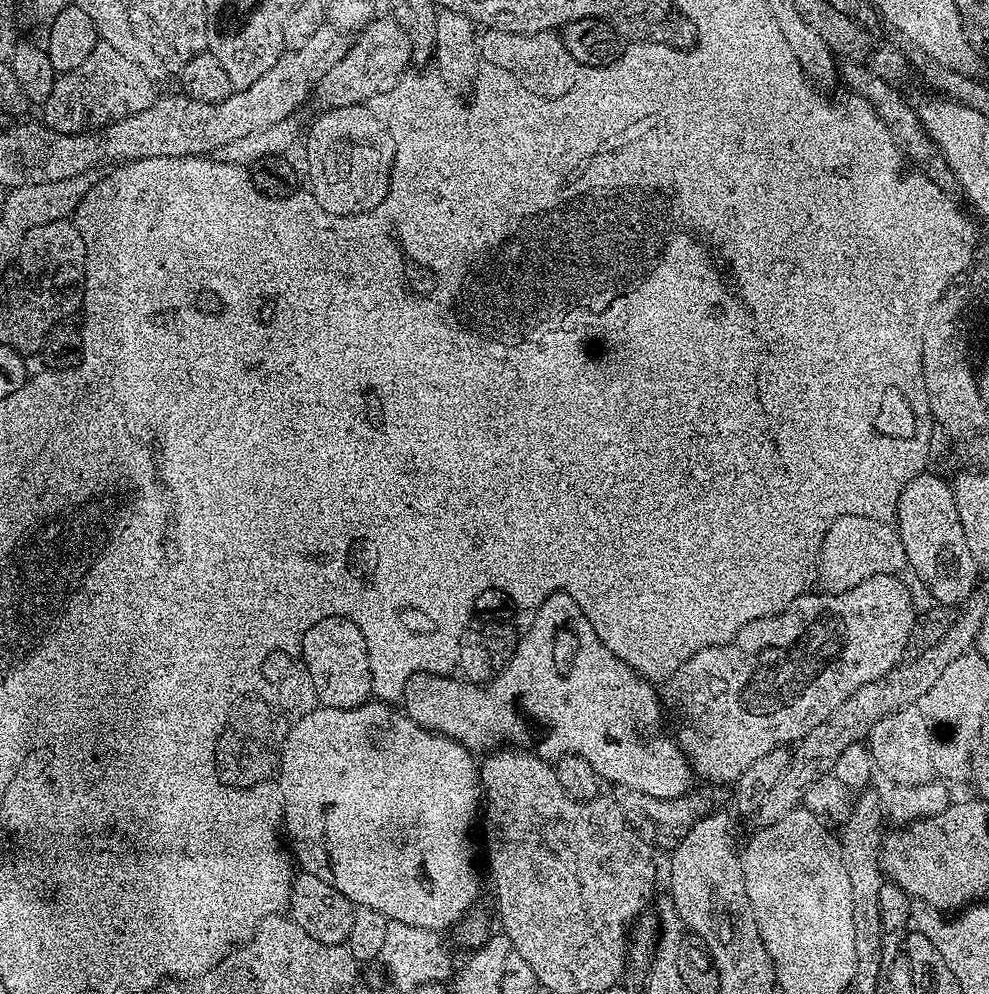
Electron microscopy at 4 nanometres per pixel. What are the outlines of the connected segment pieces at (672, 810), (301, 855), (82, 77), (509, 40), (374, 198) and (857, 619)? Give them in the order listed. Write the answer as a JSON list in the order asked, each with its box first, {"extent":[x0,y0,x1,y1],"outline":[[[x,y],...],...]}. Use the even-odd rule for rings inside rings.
[{"extent":[612,785,732,852],"outline":[[[617,785],[613,789],[612,799],[622,810],[627,824],[646,842],[649,848],[658,852],[659,850],[670,852],[682,840],[687,839],[690,830],[696,826],[697,822],[711,815],[714,803],[722,804],[725,801],[728,802],[732,796],[731,791],[726,788],[717,789],[715,791],[717,794],[713,798],[706,792],[696,791],[690,790],[672,799],[658,799],[653,795],[644,794],[640,790],[633,790],[630,787]]]},{"extent":[279,702,482,933],"outline":[[[383,702],[359,704],[356,708],[325,708],[317,706],[310,714],[295,721],[284,733],[284,745],[280,751],[279,799],[284,801],[283,831],[292,843],[291,855],[303,871],[330,882],[334,890],[342,890],[350,902],[360,908],[378,910],[391,922],[397,920],[411,928],[424,928],[428,932],[443,933],[443,928],[451,929],[473,911],[480,896],[480,876],[472,865],[472,823],[476,811],[482,808],[480,787],[480,765],[477,757],[458,742],[440,736],[415,724],[403,711]]]},{"extent":[42,42,158,132],"outline":[[[97,42],[90,58],[86,62],[76,65],[74,70],[57,75],[54,82],[54,90],[50,90],[50,98],[42,105],[43,123],[56,132],[92,132],[112,124],[115,120],[121,120],[127,116],[138,114],[138,110],[146,110],[158,99],[156,84],[153,77],[142,66],[138,66],[126,54],[118,54],[114,46]]]},{"extent":[478,30,582,96],"outline":[[[488,30],[479,37],[478,56],[483,63],[493,64],[506,74],[514,74],[526,90],[539,96],[561,96],[574,86],[582,68],[566,50],[563,39],[555,31],[538,34],[510,34],[506,30]]]},{"extent":[308,104,394,216],"outline":[[[364,104],[330,108],[319,113],[321,116],[312,124],[308,132],[308,184],[312,196],[330,214],[353,216],[359,212],[369,212],[386,198],[388,177],[393,175],[394,142],[384,129],[384,123]]]},{"extent":[658,575,918,786],"outline":[[[899,575],[875,576],[866,578],[866,582],[858,582],[858,586],[845,592],[821,591],[820,596],[812,596],[813,594],[799,596],[785,612],[780,612],[777,616],[758,618],[754,622],[742,626],[742,630],[738,630],[738,634],[730,643],[703,648],[698,650],[698,654],[686,658],[686,662],[682,662],[682,666],[678,666],[678,670],[674,670],[674,674],[670,674],[670,678],[663,681],[658,695],[663,711],[670,717],[671,723],[672,720],[676,723],[674,739],[680,749],[684,751],[684,756],[693,773],[699,779],[701,776],[702,779],[709,780],[714,784],[713,786],[731,785],[752,762],[775,748],[798,742],[806,734],[810,734],[810,730],[814,730],[814,726],[818,726],[818,722],[826,722],[826,718],[830,718],[830,714],[834,714],[834,710],[838,710],[838,706],[842,706],[842,702],[846,702],[846,698],[850,698],[850,694],[854,694],[854,690],[858,690],[866,682],[874,682],[874,678],[882,678],[882,674],[889,672],[895,664],[901,663],[906,656],[904,651],[909,651],[908,639],[918,612],[917,609],[912,609],[912,596],[900,579]]]}]

